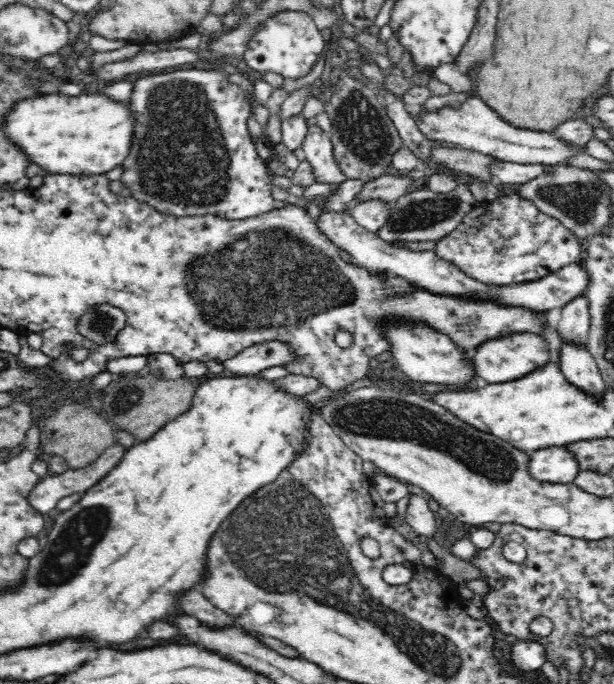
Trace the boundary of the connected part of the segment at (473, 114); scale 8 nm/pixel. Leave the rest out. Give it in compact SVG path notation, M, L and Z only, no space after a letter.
M476 95L468 96L460 108L444 106L435 113L422 115L416 124L418 130L430 141L454 142L454 144L460 144L464 149L492 155L503 162L558 165L562 164L565 158L583 152L583 148L575 148L571 144L566 144L549 132L518 128L506 122L498 112L492 110Z

